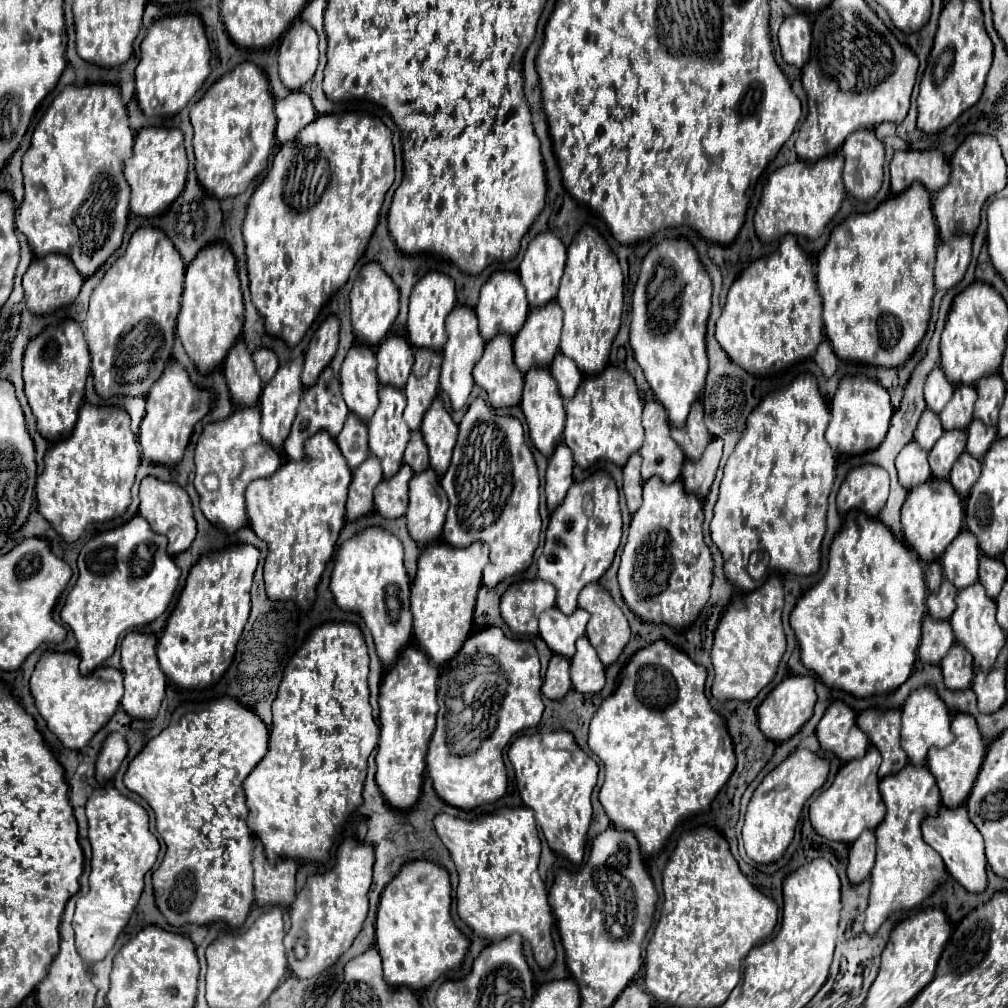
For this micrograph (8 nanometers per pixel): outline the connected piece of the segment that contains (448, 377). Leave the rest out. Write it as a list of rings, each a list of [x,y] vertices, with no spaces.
[[[457,305],[447,319],[447,343],[443,349],[443,369],[441,369],[441,389],[451,397],[453,409],[461,409],[467,403],[467,397],[473,389],[473,367],[481,359],[485,341],[477,329],[477,315],[473,309]]]

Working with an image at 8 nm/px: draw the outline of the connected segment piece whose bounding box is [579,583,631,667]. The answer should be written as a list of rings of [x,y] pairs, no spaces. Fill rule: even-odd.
[[[591,583],[581,591],[579,607],[591,613],[587,637],[603,665],[609,667],[619,659],[631,637],[629,623],[623,611],[615,605],[609,591],[605,591],[599,583]]]

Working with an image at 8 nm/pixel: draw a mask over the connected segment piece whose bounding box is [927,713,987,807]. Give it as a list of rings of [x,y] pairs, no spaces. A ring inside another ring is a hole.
[[[965,713],[955,715],[953,721],[951,721],[951,731],[955,733],[955,741],[951,745],[947,745],[945,749],[935,749],[933,747],[929,751],[929,757],[927,757],[927,767],[935,775],[935,781],[937,781],[939,791],[941,791],[943,805],[945,807],[959,807],[969,797],[969,791],[971,791],[971,787],[975,783],[975,777],[981,769],[987,747],[983,743],[983,737],[977,729],[977,723],[975,723],[973,715],[965,715]]]

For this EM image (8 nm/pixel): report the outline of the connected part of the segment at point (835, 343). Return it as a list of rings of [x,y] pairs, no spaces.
[[[913,183],[905,193],[893,195],[871,213],[859,213],[839,223],[816,264],[816,283],[823,297],[823,321],[835,355],[843,361],[869,363],[877,367],[899,367],[919,347],[927,333],[933,287],[933,263],[937,249],[937,227],[931,195]]]

